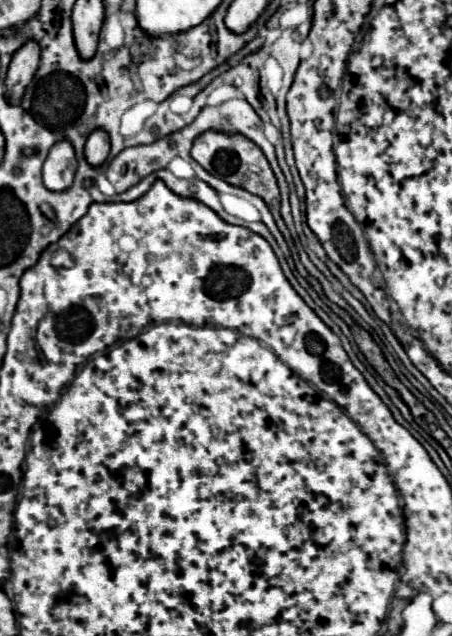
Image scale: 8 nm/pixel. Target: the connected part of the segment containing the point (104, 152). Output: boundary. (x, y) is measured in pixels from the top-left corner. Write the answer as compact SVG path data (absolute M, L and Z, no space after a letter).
M97 129L89 135L85 143L85 159L91 167L101 167L109 157L109 137L103 129Z

